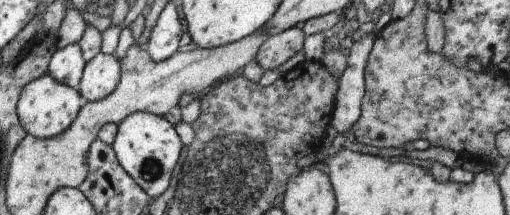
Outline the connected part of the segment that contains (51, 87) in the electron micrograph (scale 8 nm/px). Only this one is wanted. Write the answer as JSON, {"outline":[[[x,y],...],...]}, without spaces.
{"outline":[[[45,73],[23,86],[16,101],[16,114],[27,134],[47,139],[63,133],[85,102],[86,99],[75,88],[59,83]]]}

